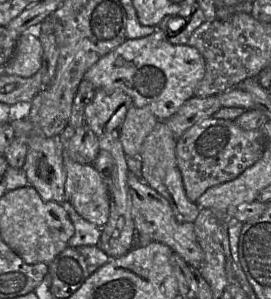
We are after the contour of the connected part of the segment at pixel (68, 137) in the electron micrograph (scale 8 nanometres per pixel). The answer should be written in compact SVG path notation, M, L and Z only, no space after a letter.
M87 124L81 127L67 125L58 140L63 152L80 164L92 165L100 152L99 140Z

